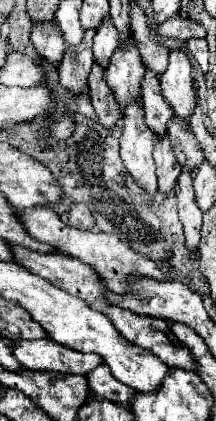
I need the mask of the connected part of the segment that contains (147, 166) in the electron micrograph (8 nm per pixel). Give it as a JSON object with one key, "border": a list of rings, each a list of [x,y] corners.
{"border":[[[131,104],[123,112],[123,136],[121,136],[121,160],[127,172],[135,178],[139,188],[153,194],[157,192],[157,176],[153,162],[153,146],[157,136],[147,128],[143,120],[143,108]]]}

